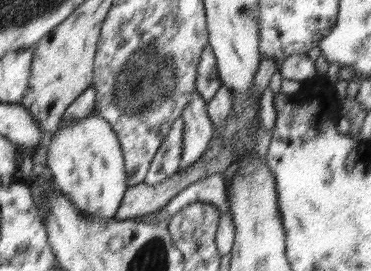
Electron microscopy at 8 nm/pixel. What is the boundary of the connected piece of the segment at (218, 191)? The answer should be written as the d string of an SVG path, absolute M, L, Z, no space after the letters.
M214 174L185 187L178 195L175 195L163 208L156 211L157 223L168 222L171 217L197 201L205 201L218 205L218 209L224 209L228 203L223 174Z

